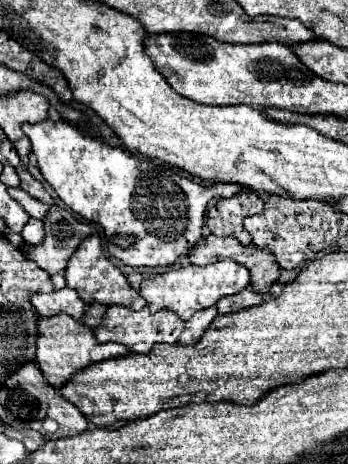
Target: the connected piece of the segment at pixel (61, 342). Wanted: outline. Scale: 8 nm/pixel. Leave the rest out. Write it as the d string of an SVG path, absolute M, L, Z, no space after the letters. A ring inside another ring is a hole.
M52 315L38 317L38 339L36 339L36 363L44 375L44 379L60 389L80 367L88 367L92 363L112 359L118 355L126 355L128 349L118 343L98 343L93 329L84 323L72 319L70 315Z

